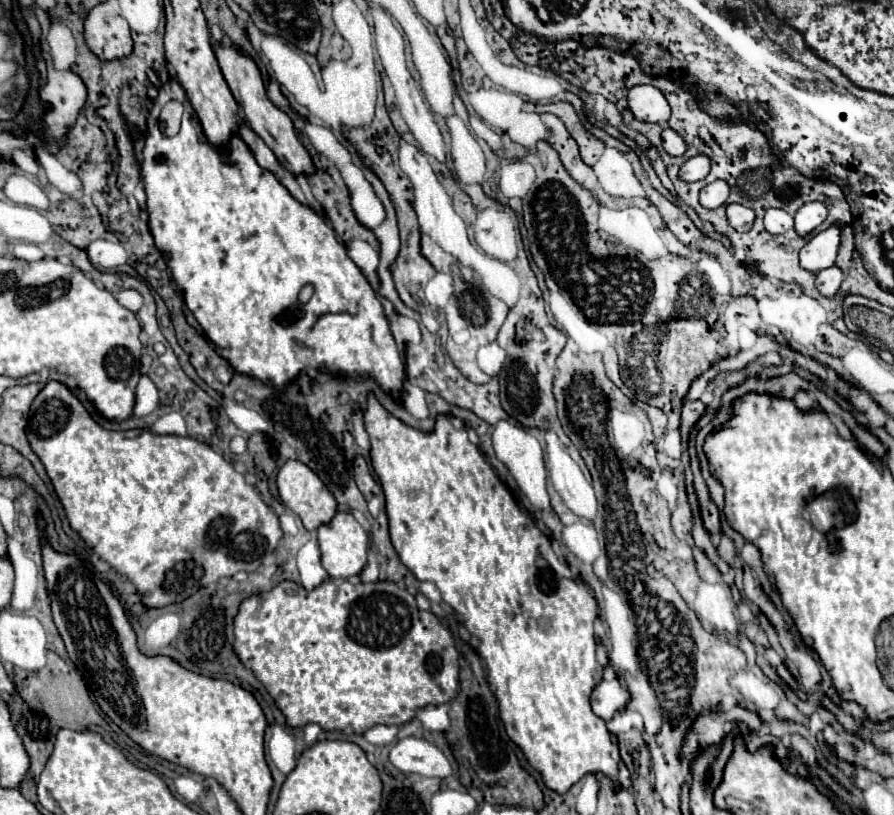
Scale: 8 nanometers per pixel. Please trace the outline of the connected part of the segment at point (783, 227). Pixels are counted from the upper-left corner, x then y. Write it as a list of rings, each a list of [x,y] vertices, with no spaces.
[[[771,208],[765,212],[765,228],[771,234],[785,234],[787,230],[793,228],[793,216],[787,214],[785,210]]]

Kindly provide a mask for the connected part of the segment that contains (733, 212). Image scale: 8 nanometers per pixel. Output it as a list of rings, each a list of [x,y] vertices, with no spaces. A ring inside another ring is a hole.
[[[727,204],[727,220],[737,232],[747,232],[755,222],[755,212],[743,204]]]

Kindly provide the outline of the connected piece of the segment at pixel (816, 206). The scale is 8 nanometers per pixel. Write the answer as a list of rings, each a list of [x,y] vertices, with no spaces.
[[[807,202],[803,204],[797,214],[795,214],[795,232],[799,236],[809,234],[811,230],[815,230],[817,226],[823,224],[827,216],[827,208],[823,202]]]

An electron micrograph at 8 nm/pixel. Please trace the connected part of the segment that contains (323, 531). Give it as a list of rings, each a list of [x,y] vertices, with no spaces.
[[[337,512],[329,524],[317,530],[321,562],[331,578],[357,576],[367,564],[369,536],[349,512]]]

